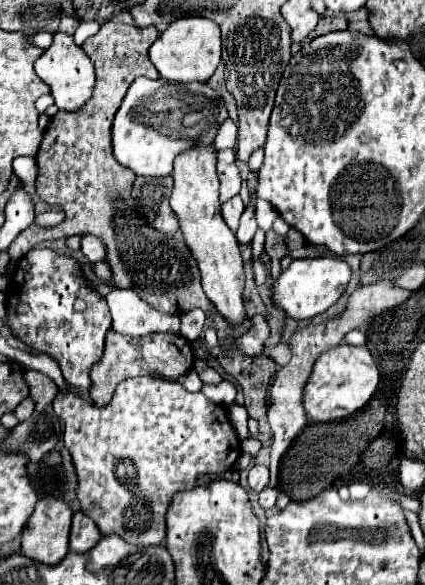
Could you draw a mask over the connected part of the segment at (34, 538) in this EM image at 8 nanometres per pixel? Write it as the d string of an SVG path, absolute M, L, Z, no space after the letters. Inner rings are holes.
M51 496L41 498L35 506L35 512L27 520L27 526L25 526L23 534L21 534L21 552L23 552L23 556L27 556L35 562L47 564L47 566L59 564L69 552L71 518L73 518L73 510L61 498L51 498Z

